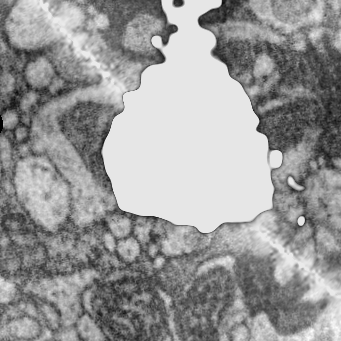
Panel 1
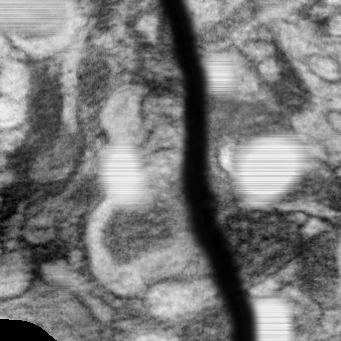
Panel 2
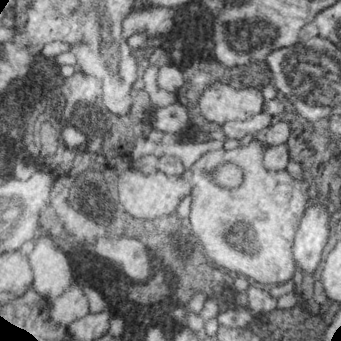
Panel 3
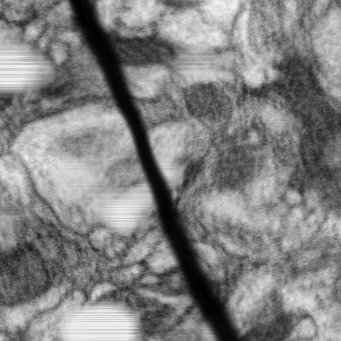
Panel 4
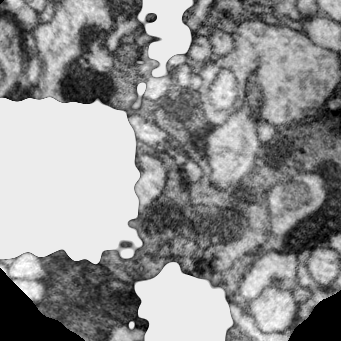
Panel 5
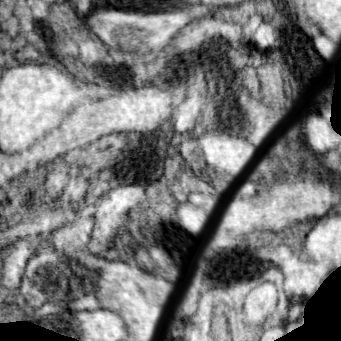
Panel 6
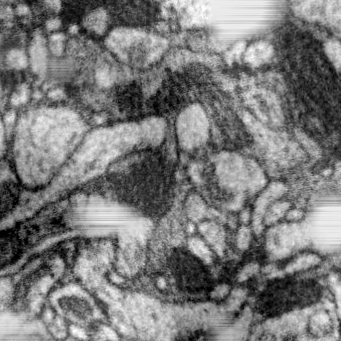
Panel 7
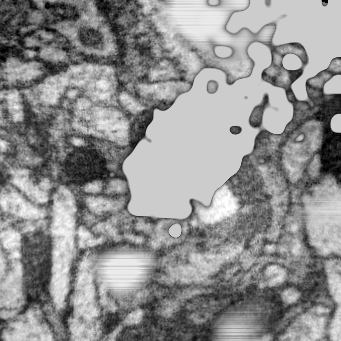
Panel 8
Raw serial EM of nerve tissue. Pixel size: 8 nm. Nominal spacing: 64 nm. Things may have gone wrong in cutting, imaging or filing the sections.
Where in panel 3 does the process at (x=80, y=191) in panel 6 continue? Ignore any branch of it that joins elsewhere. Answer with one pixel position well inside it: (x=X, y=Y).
(x=278, y=132)

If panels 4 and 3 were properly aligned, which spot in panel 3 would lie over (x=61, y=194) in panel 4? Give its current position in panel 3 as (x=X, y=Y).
(x=280, y=214)

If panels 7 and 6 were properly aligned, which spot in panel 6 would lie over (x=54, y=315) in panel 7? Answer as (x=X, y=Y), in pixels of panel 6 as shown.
(x=31, y=284)

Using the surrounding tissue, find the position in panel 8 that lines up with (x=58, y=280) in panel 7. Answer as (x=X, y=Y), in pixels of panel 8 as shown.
(x=75, y=46)

